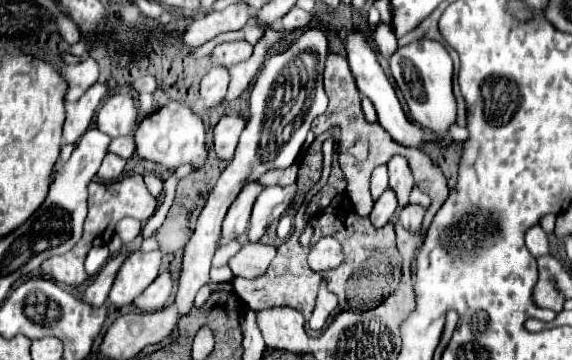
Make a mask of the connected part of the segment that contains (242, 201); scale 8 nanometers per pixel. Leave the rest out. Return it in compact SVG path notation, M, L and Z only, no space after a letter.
M252 182L248 186L244 186L244 190L232 202L232 206L228 208L228 214L224 218L224 224L222 224L220 246L228 244L230 240L234 240L234 238L238 238L240 234L246 232L248 218L250 218L250 212L252 212L252 202L256 200L256 194L260 194L260 190L264 190L264 186L260 186L258 182Z

